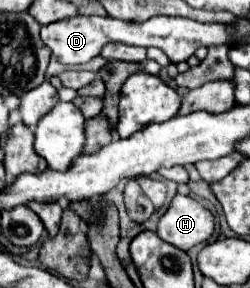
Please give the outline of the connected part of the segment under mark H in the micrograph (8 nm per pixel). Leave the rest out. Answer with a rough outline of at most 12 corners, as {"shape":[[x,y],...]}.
{"shape":[[176,195],[158,237],[188,251],[208,241],[212,213]]}

